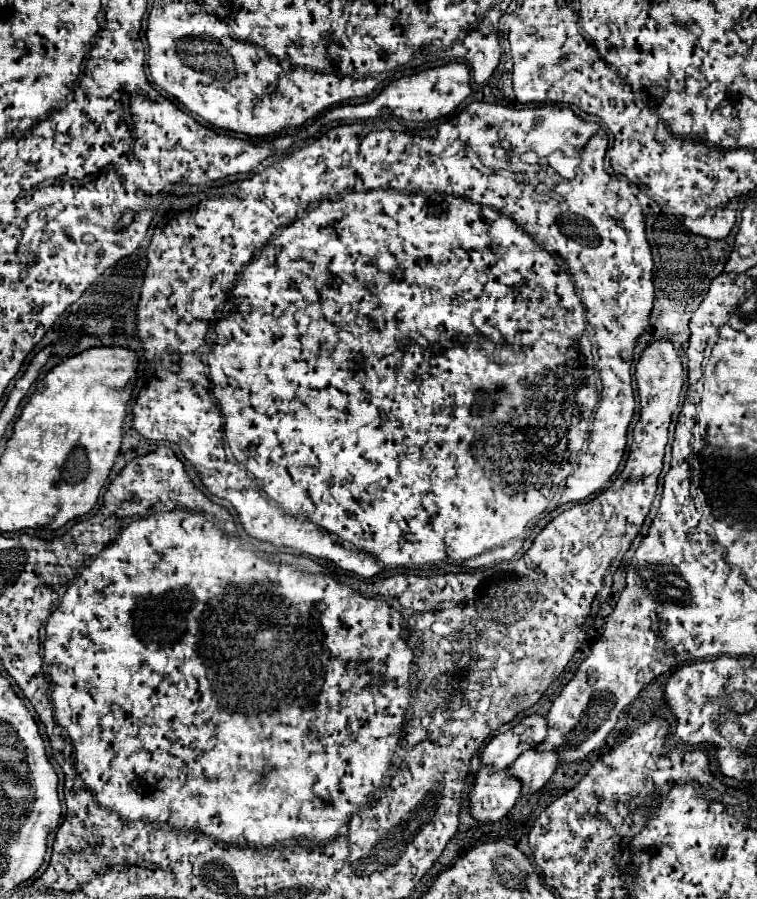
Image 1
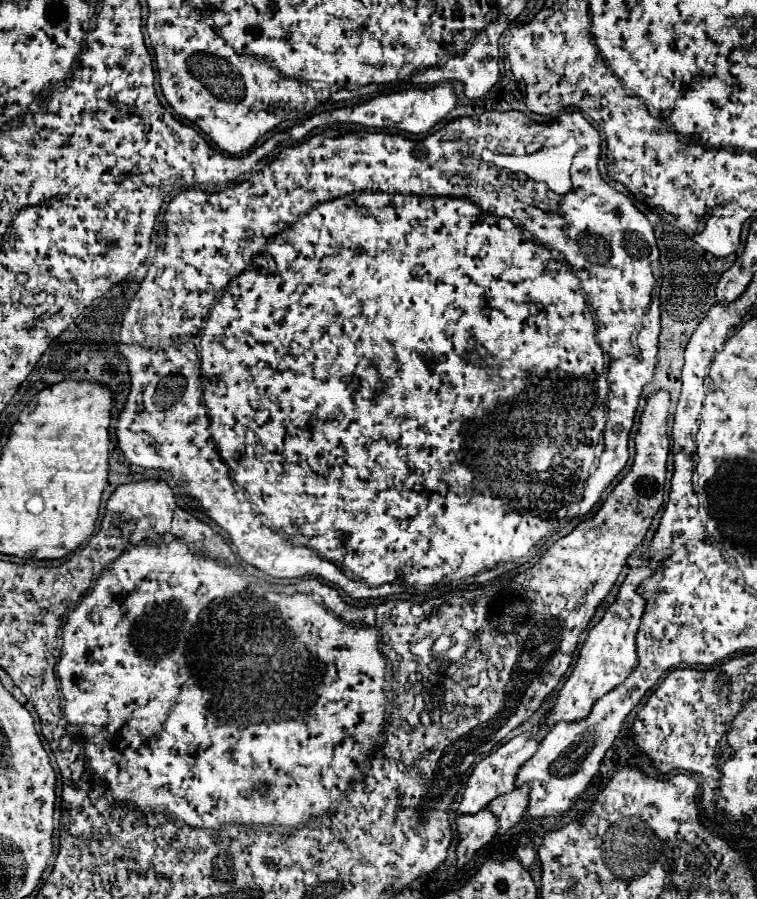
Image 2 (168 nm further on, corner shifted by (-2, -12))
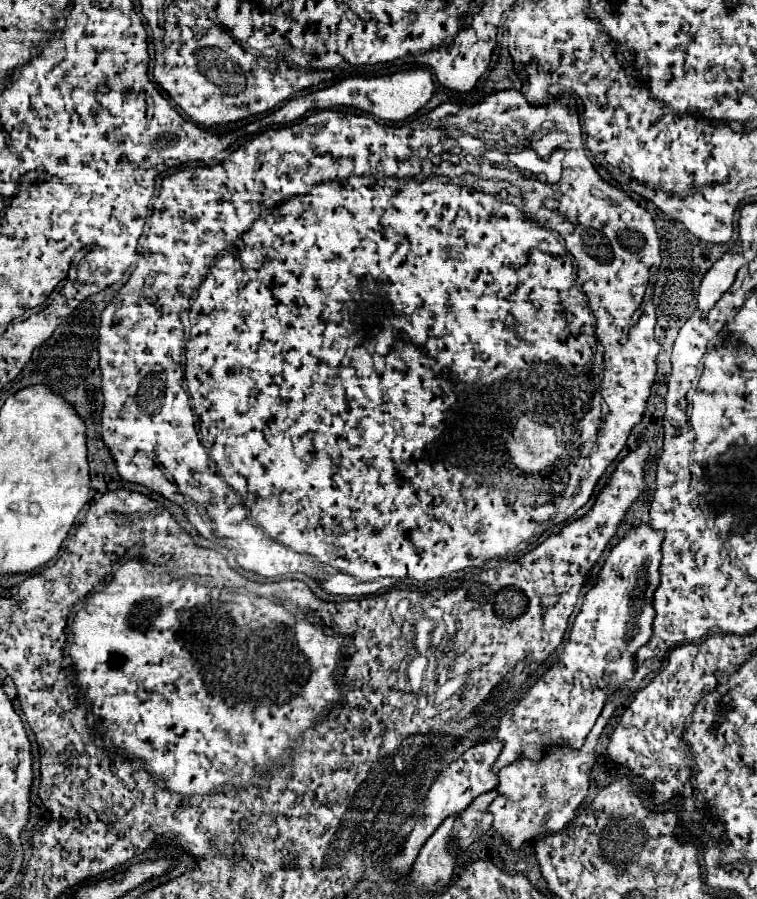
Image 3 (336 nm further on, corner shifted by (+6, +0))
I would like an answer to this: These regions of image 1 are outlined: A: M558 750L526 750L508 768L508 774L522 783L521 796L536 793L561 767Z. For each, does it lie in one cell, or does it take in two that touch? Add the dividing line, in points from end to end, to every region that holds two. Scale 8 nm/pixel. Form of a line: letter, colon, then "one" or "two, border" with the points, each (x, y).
A: one

